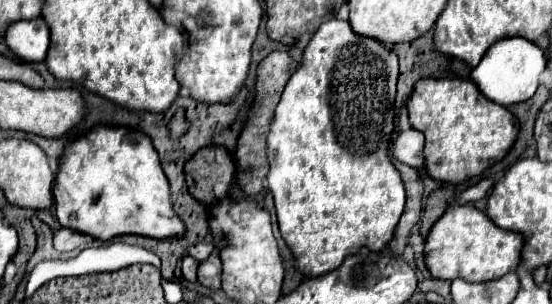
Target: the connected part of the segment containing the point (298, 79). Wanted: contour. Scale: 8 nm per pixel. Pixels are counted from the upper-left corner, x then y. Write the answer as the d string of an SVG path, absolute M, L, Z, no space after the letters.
M329 19L329 21L321 23L321 27L311 37L309 45L303 51L303 65L291 75L291 79L283 91L283 97L275 109L275 117L271 121L271 129L269 129L269 137L267 137L267 157L271 163L271 171L267 175L267 187L275 197L279 233L295 257L297 271L301 271L305 277L319 277L323 273L329 273L331 269L337 269L345 257L357 253L361 247L381 253L395 233L395 227L397 227L399 217L405 207L405 189L403 189L401 175L393 167L393 163L389 161L389 155L387 155L393 127L395 127L395 105L393 103L395 103L397 77L399 77L399 67L397 67L397 55L393 51L389 51L385 45L381 45L375 39L355 35L351 31L349 21Z

